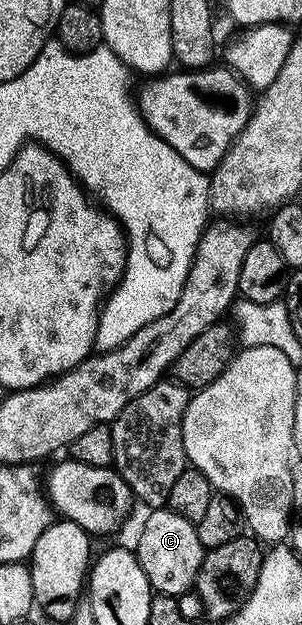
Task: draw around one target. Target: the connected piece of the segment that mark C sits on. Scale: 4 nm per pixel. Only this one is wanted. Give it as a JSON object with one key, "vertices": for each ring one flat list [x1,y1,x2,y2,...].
{"vertices":[[169,507,152,509,145,515,146,522,138,533,136,552,140,567,144,567,144,575,148,575,151,590,164,597,176,598,181,593,191,592,195,588,204,556,197,524,184,519]]}

